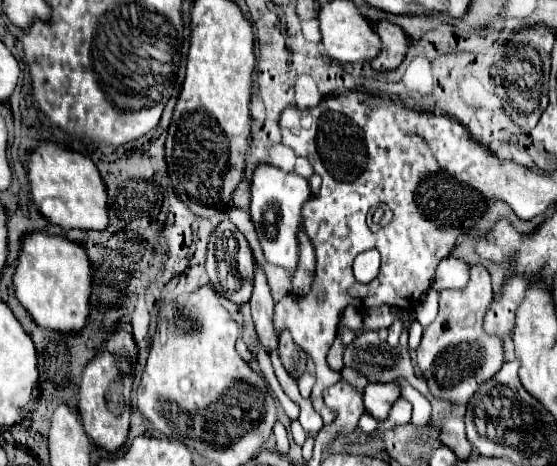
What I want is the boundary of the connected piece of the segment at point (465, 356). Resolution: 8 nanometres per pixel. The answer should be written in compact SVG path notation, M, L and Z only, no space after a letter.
M472 265L470 283L466 289L440 291L438 317L424 329L422 341L416 349L418 367L436 399L464 405L478 391L478 387L502 367L502 341L498 341L498 337L488 337L482 329L482 317L490 301L490 275L482 265Z

